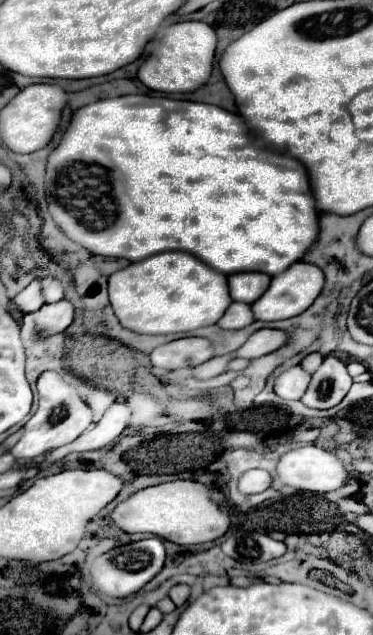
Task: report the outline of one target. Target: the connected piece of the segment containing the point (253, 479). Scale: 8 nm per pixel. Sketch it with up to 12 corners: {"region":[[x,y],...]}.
{"region":[[261,468],[249,470],[239,480],[243,494],[257,494],[271,486],[273,478]]}

